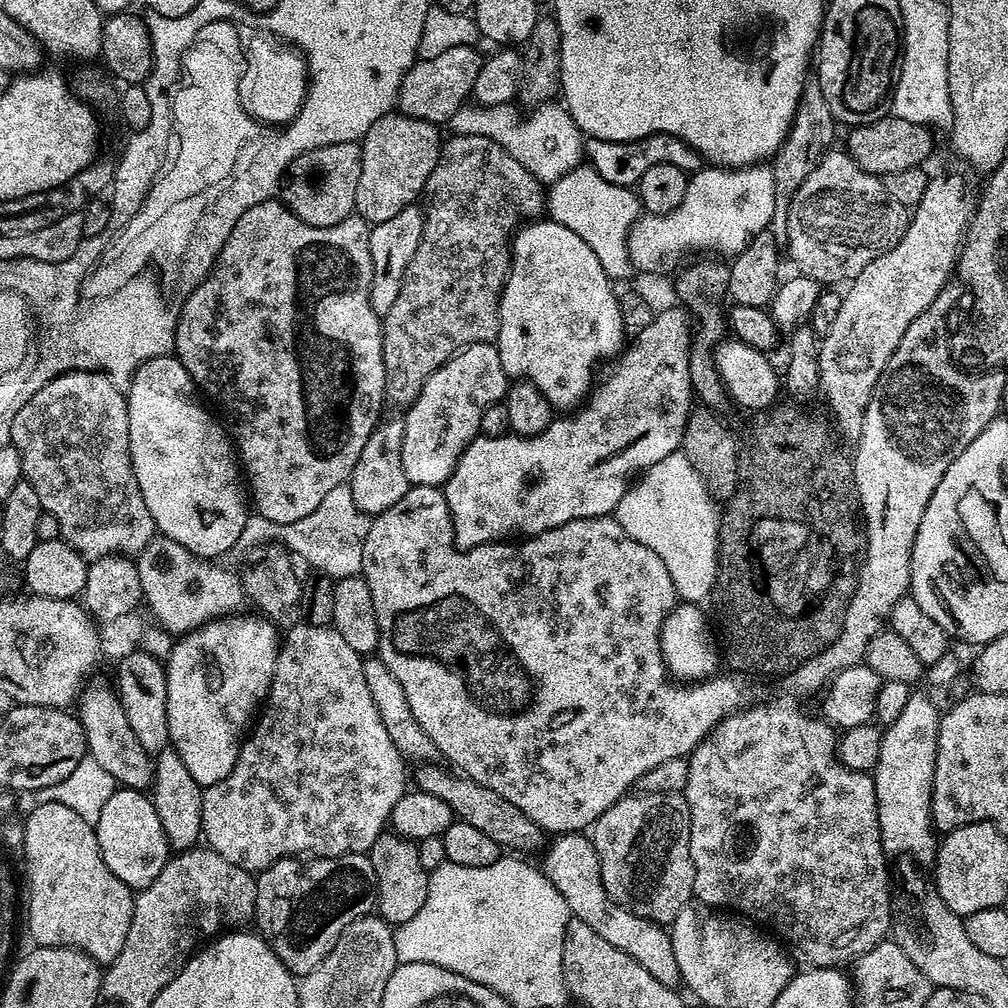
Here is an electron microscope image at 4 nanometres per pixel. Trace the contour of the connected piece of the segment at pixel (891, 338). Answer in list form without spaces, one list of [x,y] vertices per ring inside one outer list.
[[[952,172],[949,176],[933,175],[928,181],[922,200],[915,206],[908,221],[908,228],[902,238],[892,249],[884,252],[862,274],[858,274],[843,289],[844,297],[836,308],[836,317],[828,324],[828,333],[822,336],[820,346],[820,391],[828,403],[827,411],[830,413],[831,423],[841,437],[859,437],[862,422],[866,414],[866,406],[872,397],[874,386],[878,378],[882,378],[882,370],[890,362],[894,350],[898,350],[898,342],[902,342],[902,334],[938,298],[938,294],[953,279],[958,268],[960,250],[968,225],[976,215],[978,207],[977,193],[959,176]]]

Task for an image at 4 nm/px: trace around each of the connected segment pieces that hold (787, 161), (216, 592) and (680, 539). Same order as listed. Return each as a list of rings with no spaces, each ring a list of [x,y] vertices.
[[[809,78],[804,82],[802,98],[798,102],[798,110],[792,119],[790,130],[776,155],[771,157],[770,167],[774,174],[774,213],[768,223],[770,232],[776,244],[784,246],[788,243],[789,208],[792,205],[794,194],[799,186],[814,172],[818,162],[833,147],[832,139],[836,136],[838,122],[830,110],[830,102],[826,102],[826,94],[822,94],[820,81]]]
[[[153,536],[139,556],[135,557],[134,563],[138,570],[138,578],[142,582],[143,603],[146,608],[148,604],[149,610],[156,615],[155,623],[171,632],[173,637],[179,638],[186,632],[201,628],[203,624],[219,620],[221,616],[239,613],[243,609],[240,607],[243,606],[244,600],[246,601],[246,593],[243,579],[237,573],[235,576],[230,569],[223,568],[220,562],[195,556],[190,550],[186,550],[186,546],[174,542],[168,536]]]
[[[671,452],[629,486],[614,513],[622,530],[626,530],[634,542],[642,542],[642,546],[654,550],[654,554],[662,558],[677,597],[695,605],[704,599],[707,601],[715,589],[712,581],[715,521],[700,481],[698,472],[683,452]]]

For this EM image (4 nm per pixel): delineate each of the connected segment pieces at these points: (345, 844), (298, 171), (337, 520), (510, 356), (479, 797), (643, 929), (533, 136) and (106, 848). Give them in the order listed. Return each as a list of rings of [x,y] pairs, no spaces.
[[[301,622],[283,633],[268,699],[259,713],[254,727],[247,733],[246,739],[240,745],[240,757],[234,762],[234,770],[230,770],[230,774],[226,774],[226,778],[222,778],[222,782],[210,784],[204,788],[202,798],[204,831],[202,836],[207,847],[222,854],[222,858],[226,858],[226,862],[247,872],[259,874],[274,862],[285,858],[345,856],[351,852],[367,853],[374,846],[374,842],[381,832],[389,827],[394,806],[398,806],[398,798],[402,798],[409,787],[410,772],[404,769],[406,767],[404,756],[398,750],[398,746],[394,746],[394,742],[390,742],[390,734],[386,734],[386,726],[382,726],[382,717],[379,716],[378,709],[374,706],[374,698],[370,698],[370,686],[366,686],[366,677],[362,674],[363,665],[364,660],[361,653],[353,650],[343,640],[342,634],[338,634],[336,629],[331,626],[314,626]]]
[[[338,142],[303,152],[301,156],[295,156],[288,167],[286,183],[282,188],[283,203],[288,205],[297,218],[310,226],[334,226],[353,215],[358,174],[362,174],[359,143]]]
[[[339,484],[330,490],[330,494],[326,494],[326,498],[322,498],[318,510],[306,514],[306,518],[298,518],[298,522],[272,524],[263,520],[259,514],[249,515],[242,534],[238,534],[238,542],[234,542],[231,555],[244,556],[247,552],[252,554],[263,548],[266,542],[279,542],[289,552],[302,554],[312,570],[338,581],[363,573],[362,550],[371,525],[369,516],[358,510],[354,494],[348,485]]]
[[[541,218],[533,220],[521,227],[516,235],[512,237],[512,269],[508,272],[508,277],[504,283],[504,289],[500,295],[500,325],[495,338],[495,346],[498,350],[498,358],[502,358],[502,370],[516,382],[528,380],[551,402],[553,409],[572,410],[584,403],[588,399],[593,387],[592,371],[605,362],[611,361],[625,347],[626,333],[622,322],[622,310],[620,309],[620,298],[613,281],[608,278],[606,270],[602,268],[602,263],[598,260],[594,251],[574,232],[560,225],[559,222],[551,218]]]
[[[439,763],[419,765],[414,772],[414,784],[419,791],[426,794],[434,794],[434,798],[442,798],[442,802],[446,802],[446,806],[450,806],[453,817],[462,822],[470,822],[470,826],[482,830],[482,834],[488,835],[493,842],[498,842],[501,849],[517,848],[517,853],[528,854],[524,852],[539,853],[546,844],[546,833],[543,828],[538,827],[530,818],[526,818],[526,814],[522,814],[522,810],[518,810],[518,806],[513,806],[511,802],[506,802],[506,798],[494,794],[494,790],[486,790],[486,786],[482,786],[478,782],[468,779],[463,774],[457,774],[455,771],[449,770],[447,767],[439,768]]]
[[[566,832],[555,837],[556,840],[543,849],[544,864],[542,871],[550,882],[554,882],[554,890],[566,898],[569,913],[575,919],[586,922],[594,934],[606,938],[610,946],[618,946],[622,954],[630,954],[638,966],[642,966],[662,986],[676,988],[681,983],[678,970],[678,958],[674,958],[674,946],[669,929],[663,924],[656,924],[641,916],[635,916],[628,908],[624,908],[617,900],[610,898],[600,880],[600,863],[598,850],[594,850],[591,839],[579,832]]]
[[[548,101],[537,105],[529,111],[532,113],[522,119],[515,108],[517,107],[512,104],[484,107],[466,102],[451,116],[448,128],[453,135],[482,136],[498,142],[512,158],[521,162],[530,174],[546,186],[553,185],[569,171],[583,163],[585,137],[568,109],[561,103]]]
[[[117,787],[116,792],[106,798],[106,806],[102,806],[102,814],[98,814],[94,827],[102,850],[102,862],[106,862],[106,866],[110,866],[110,874],[114,874],[114,878],[122,878],[128,888],[139,890],[150,886],[150,882],[162,874],[162,866],[166,866],[170,855],[168,839],[162,830],[162,822],[158,822],[158,810],[154,810],[151,799],[141,789]]]

